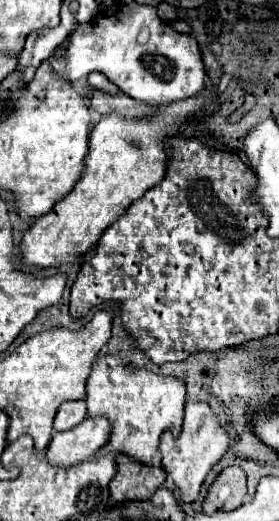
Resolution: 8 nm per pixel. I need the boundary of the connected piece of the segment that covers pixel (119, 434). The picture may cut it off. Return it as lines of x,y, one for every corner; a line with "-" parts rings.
100,354
92,366
90,378
86,382
86,406
88,416
104,416
110,422
110,438
98,454
120,452
134,458
140,464
150,466
158,450
158,440
162,432
170,430
174,438
182,430
184,414
184,384
176,378
158,376
148,370
132,370
120,364
118,356

